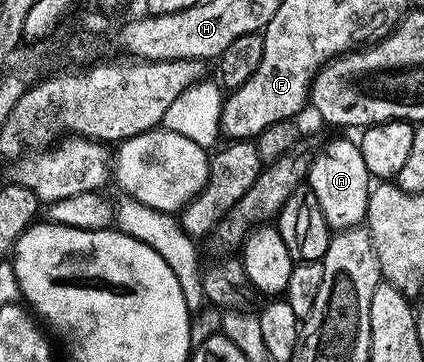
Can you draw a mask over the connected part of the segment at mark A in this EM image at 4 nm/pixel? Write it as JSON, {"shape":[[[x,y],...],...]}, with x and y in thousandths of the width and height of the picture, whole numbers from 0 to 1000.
{"shape":[[[792,381],[774,392],[745,436],[733,439],[722,508],[750,541],[750,564],[759,564],[759,586],[785,638],[828,635],[847,627],[868,599],[868,528],[873,483],[863,464],[863,442],[854,442],[854,420],[837,390],[821,381]]]}

